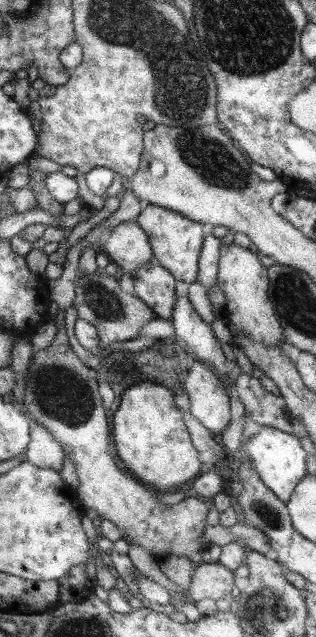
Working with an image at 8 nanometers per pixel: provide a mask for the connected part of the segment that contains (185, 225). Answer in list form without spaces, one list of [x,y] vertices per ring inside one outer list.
[[[144,204],[135,221],[147,235],[152,260],[161,265],[162,268],[168,269],[173,274],[174,280],[194,283],[198,277],[198,259],[202,250],[201,242],[204,242],[201,224],[184,217],[182,213],[154,204]]]

